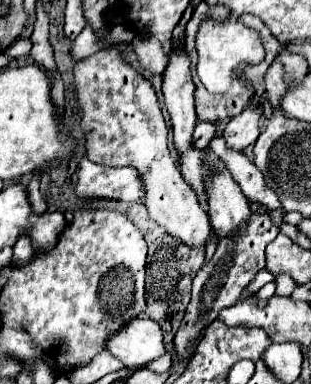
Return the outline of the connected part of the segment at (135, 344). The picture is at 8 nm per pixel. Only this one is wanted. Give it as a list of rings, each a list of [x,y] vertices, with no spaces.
[[[137,317],[107,341],[107,351],[127,367],[141,367],[165,355],[163,329],[147,317]]]

